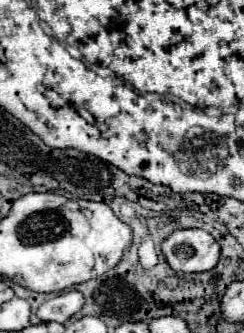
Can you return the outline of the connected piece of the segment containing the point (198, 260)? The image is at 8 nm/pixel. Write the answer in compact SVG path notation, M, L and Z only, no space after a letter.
M177 229L161 245L161 251L175 271L211 271L221 257L221 247L203 229Z

